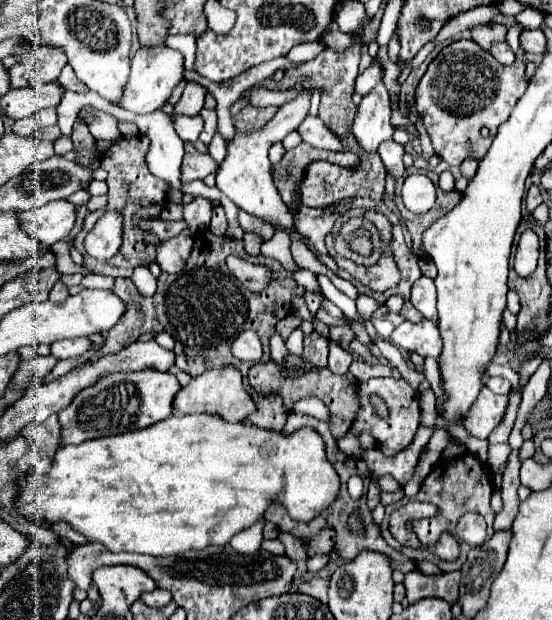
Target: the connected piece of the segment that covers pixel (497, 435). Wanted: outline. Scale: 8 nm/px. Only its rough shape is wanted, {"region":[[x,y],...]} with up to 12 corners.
{"region":[[510,393],[502,423],[490,433],[490,445],[506,443],[516,419],[520,395]]}

